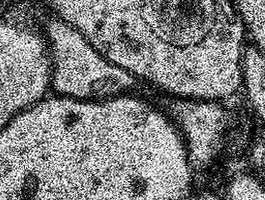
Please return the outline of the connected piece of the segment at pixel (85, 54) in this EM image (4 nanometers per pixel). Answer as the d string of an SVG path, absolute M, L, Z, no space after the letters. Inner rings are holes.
M55 17L50 21L46 38L52 60L51 90L56 95L65 95L71 99L109 99L111 95L133 90L132 75L126 73L126 69L114 65L114 61L106 61L106 57L102 57L98 49L94 49L94 45L90 45L90 41L78 33L78 29Z

